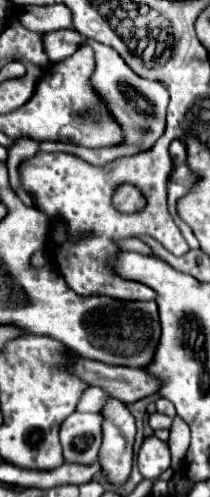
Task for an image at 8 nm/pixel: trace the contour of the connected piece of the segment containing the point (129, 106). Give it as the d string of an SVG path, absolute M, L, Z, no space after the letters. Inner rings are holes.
M91 41L89 45L93 47L95 61L97 61L91 81L93 81L95 89L99 91L99 95L107 101L113 117L119 121L123 135L125 135L125 141L121 145L109 147L109 149L85 149L85 147L79 147L79 145L45 141L45 143L39 145L39 151L43 151L43 153L71 153L75 157L81 157L89 165L103 167L103 165L107 165L115 159L135 155L135 153L143 153L143 151L147 151L155 145L155 141L163 135L163 129L165 129L165 111L167 111L167 103L169 103L169 93L157 81L149 81L149 79L143 79L137 73L133 73L115 49L111 49L103 43L97 43L97 41Z

